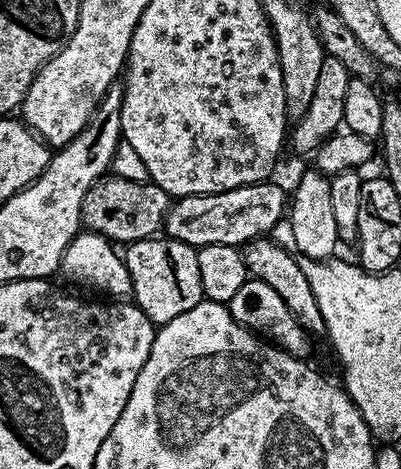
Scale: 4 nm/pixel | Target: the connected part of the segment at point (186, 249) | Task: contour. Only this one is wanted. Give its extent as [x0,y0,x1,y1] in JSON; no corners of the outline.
[123,238,204,326]

